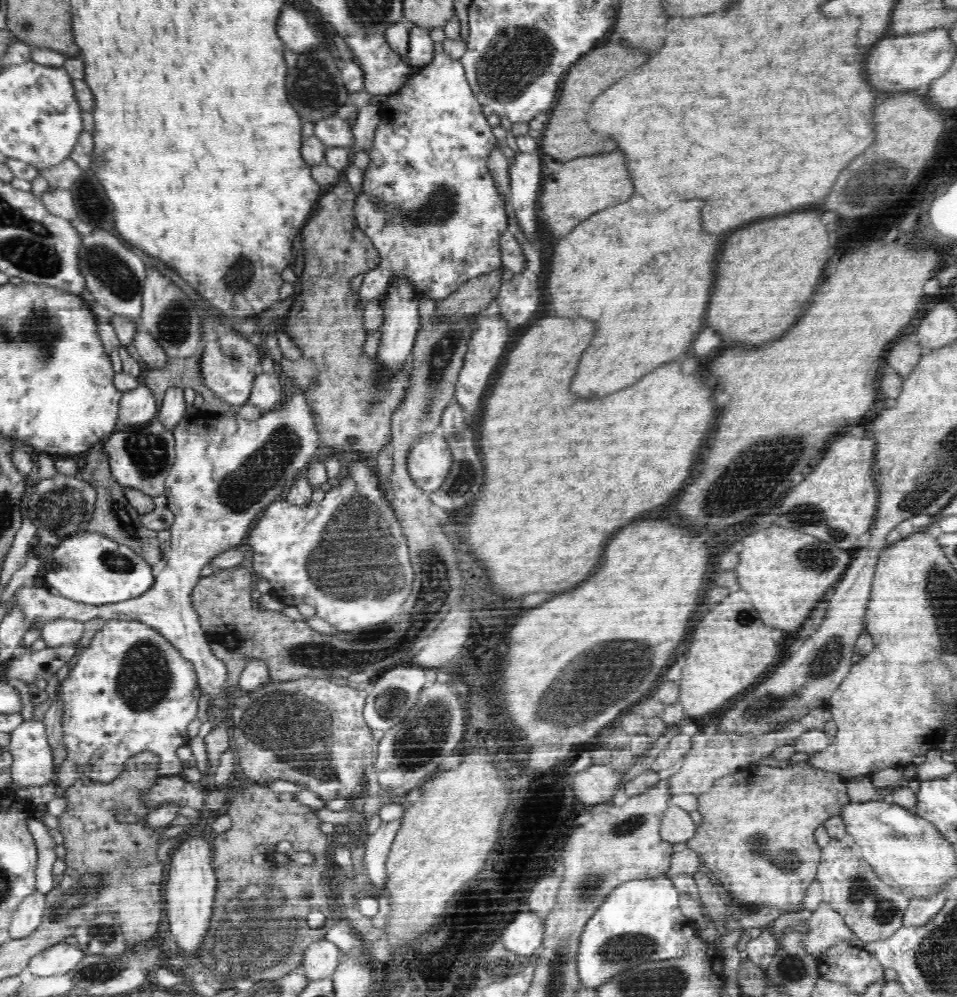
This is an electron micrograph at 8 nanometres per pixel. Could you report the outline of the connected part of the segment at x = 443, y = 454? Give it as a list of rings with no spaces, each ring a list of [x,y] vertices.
[[[424,434],[410,447],[407,469],[412,480],[423,491],[434,492],[447,480],[451,472],[452,453],[442,436]]]

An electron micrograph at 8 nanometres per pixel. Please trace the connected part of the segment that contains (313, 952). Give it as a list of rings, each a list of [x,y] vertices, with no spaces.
[[[328,940],[310,943],[305,950],[304,962],[301,962],[299,970],[310,981],[331,977],[336,972],[340,957],[340,948]]]

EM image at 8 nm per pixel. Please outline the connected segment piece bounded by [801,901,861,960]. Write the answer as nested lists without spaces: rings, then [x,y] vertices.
[[[824,901],[812,912],[804,931],[807,935],[803,936],[801,946],[813,960],[819,960],[822,951],[828,950],[839,942],[861,946],[861,942],[848,928],[842,916]]]

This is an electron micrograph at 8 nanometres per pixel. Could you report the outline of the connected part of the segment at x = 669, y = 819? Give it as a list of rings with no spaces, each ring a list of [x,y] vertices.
[[[671,803],[662,818],[660,836],[666,841],[676,844],[690,840],[696,832],[696,825],[687,810]]]

